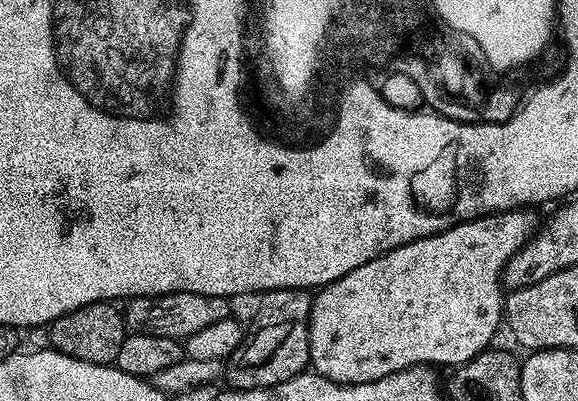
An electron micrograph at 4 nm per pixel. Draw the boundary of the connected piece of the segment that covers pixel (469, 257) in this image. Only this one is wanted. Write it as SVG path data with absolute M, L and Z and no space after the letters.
M516 209L466 219L441 233L401 245L328 283L311 305L309 353L314 374L334 383L372 383L410 367L454 369L488 350L505 319L505 268L536 234L535 213Z

